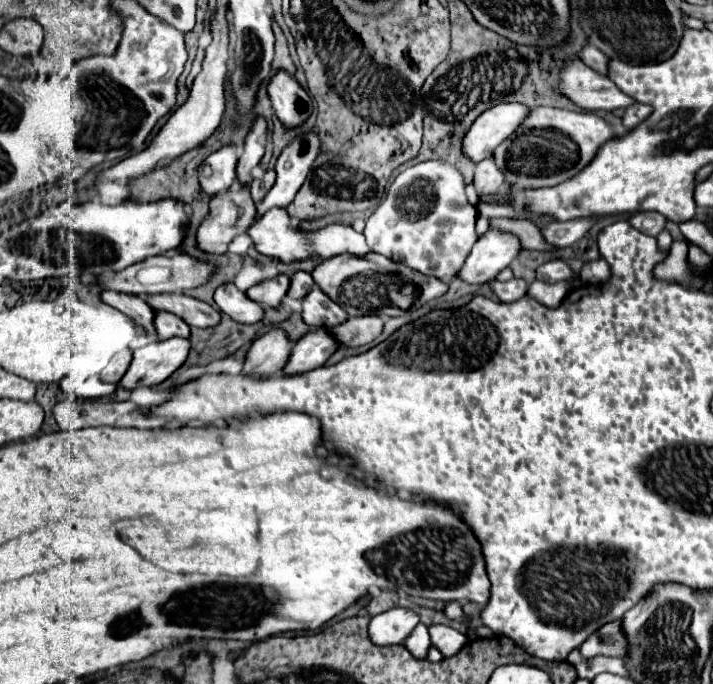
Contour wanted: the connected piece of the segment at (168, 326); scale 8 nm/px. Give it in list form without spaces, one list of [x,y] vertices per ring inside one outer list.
[[[157,312],[155,314],[155,330],[157,330],[159,340],[167,340],[173,336],[189,338],[189,326],[181,318],[177,318],[169,312]]]

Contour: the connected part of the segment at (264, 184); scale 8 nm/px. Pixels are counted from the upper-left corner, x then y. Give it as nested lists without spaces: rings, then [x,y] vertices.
[[[267,170],[263,174],[263,178],[253,180],[251,182],[251,198],[253,198],[253,202],[259,204],[265,198],[265,194],[271,190],[273,184],[275,184],[275,170]]]

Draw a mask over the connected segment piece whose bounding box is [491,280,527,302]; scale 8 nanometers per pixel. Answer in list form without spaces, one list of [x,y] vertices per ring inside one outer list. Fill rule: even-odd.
[[[497,280],[491,282],[491,288],[493,288],[493,292],[497,294],[497,298],[499,298],[501,302],[515,302],[515,300],[519,300],[519,298],[525,294],[525,290],[527,290],[527,288],[503,288],[503,282],[497,282]]]

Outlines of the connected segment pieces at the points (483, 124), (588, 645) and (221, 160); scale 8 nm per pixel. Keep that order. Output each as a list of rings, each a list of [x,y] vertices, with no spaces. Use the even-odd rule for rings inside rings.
[[[497,104],[485,110],[465,134],[461,152],[465,152],[465,156],[473,162],[491,158],[493,150],[521,124],[527,110],[529,108],[523,104]]]
[[[609,622],[603,628],[599,628],[595,634],[591,634],[583,646],[581,654],[585,658],[593,656],[615,656],[621,660],[627,660],[627,640],[621,632],[621,622]]]
[[[225,146],[213,152],[201,166],[199,166],[199,184],[207,196],[223,194],[235,182],[235,166],[237,156],[233,146]]]

